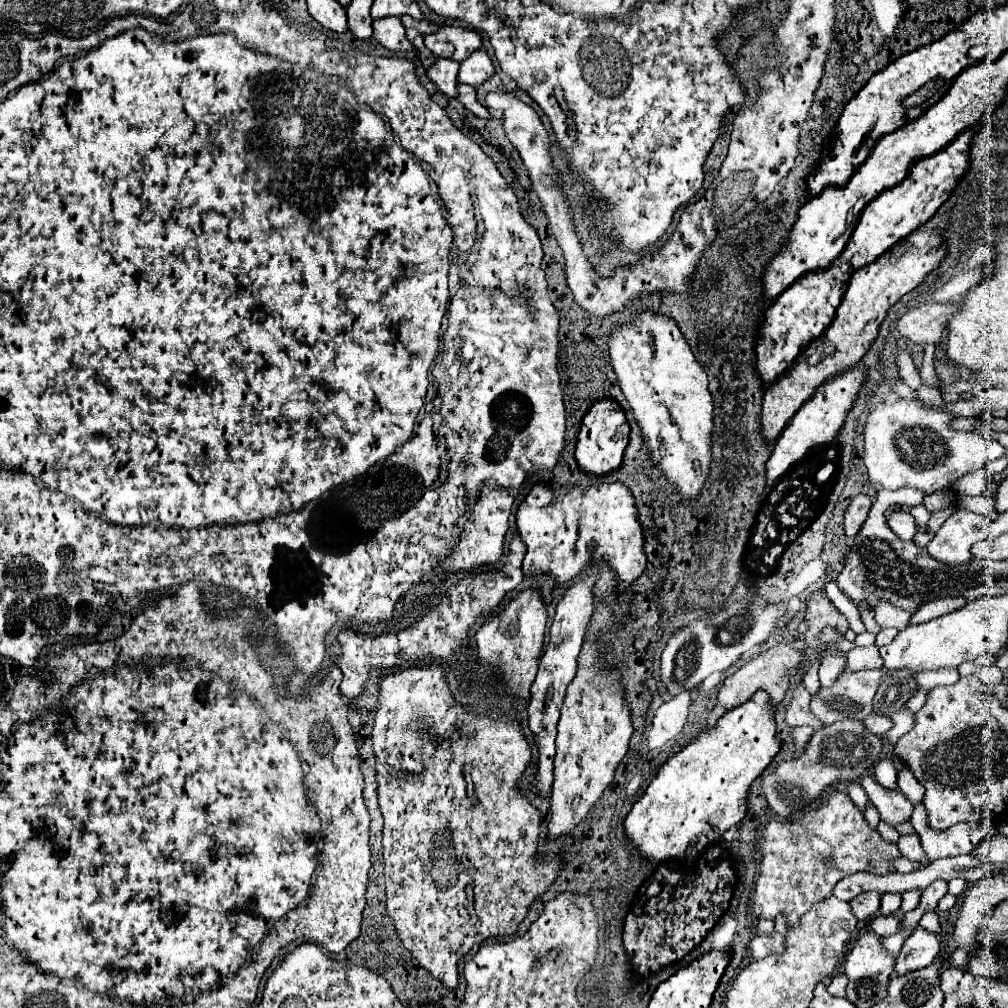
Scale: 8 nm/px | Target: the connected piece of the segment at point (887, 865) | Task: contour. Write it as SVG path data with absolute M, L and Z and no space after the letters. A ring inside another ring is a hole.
M838 790L826 796L818 808L808 808L804 818L762 818L760 822L762 862L760 876L752 894L752 914L768 920L786 914L788 926L794 926L800 916L810 910L810 904L828 898L840 878L856 872L892 872L892 860L900 858L896 844L884 842L876 830L870 830L864 814L846 794ZM824 858L832 858L834 866L826 866Z

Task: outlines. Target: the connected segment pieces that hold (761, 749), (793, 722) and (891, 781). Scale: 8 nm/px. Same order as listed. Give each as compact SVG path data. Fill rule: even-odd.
M758 690L748 702L726 712L714 726L698 734L678 754L668 758L658 770L644 796L632 806L624 826L626 836L636 844L638 852L648 860L686 858L694 860L706 846L722 838L722 834L738 824L748 810L748 792L752 782L770 766L774 756L780 752L780 740L776 738L776 708L764 690Z
M802 684L794 690L794 698L792 698L792 702L790 702L788 710L786 710L786 722L790 726L812 726L814 730L824 726L810 712L810 694L808 694L808 690Z
M882 760L882 762L876 764L876 768L874 768L874 780L876 780L880 786L888 788L888 790L896 790L896 788L898 788L898 786L896 786L898 772L896 772L892 760Z

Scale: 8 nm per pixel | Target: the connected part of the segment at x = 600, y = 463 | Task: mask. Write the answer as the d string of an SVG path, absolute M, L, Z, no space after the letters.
M598 400L582 418L580 434L578 434L578 444L576 444L576 460L580 470L588 474L610 474L612 470L620 468L622 464L622 454L628 444L630 436L630 424L624 416L622 406L616 400Z

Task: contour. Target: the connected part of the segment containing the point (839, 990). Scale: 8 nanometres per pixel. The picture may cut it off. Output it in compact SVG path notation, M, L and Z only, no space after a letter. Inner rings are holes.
M836 974L828 986L828 992L832 996L846 996L846 984L848 984L846 974Z

